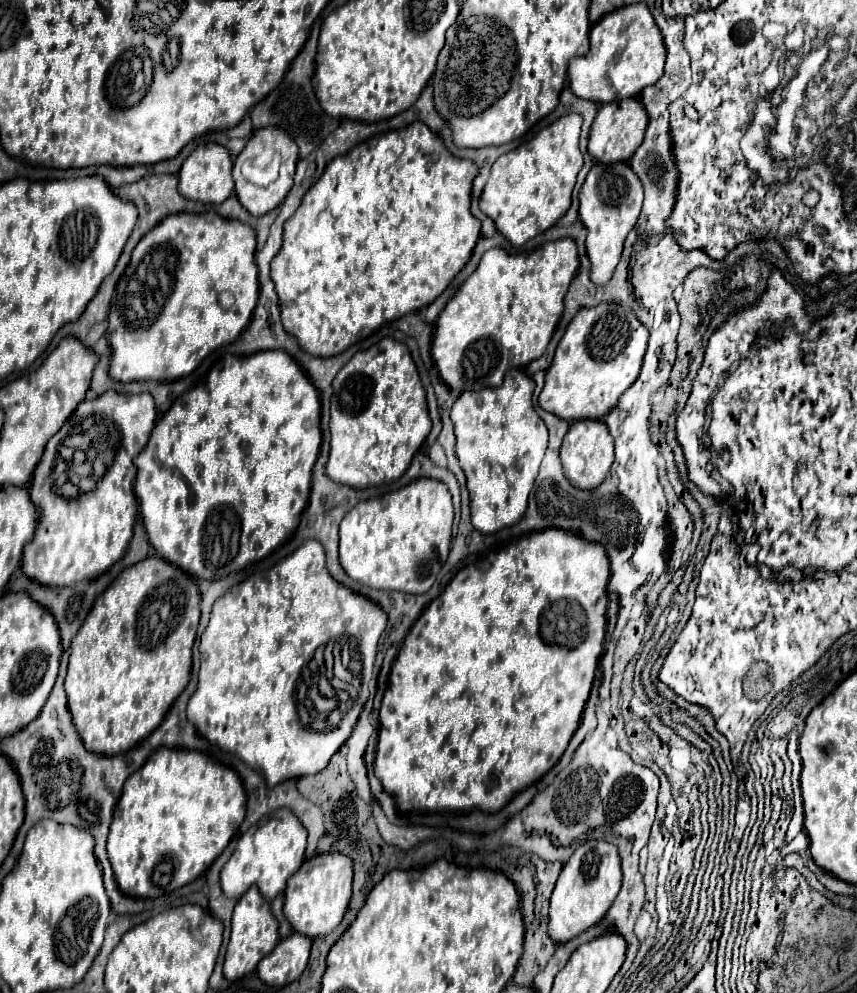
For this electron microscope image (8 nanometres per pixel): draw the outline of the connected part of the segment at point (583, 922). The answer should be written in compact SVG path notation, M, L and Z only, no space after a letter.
M588 841L580 845L564 865L550 897L550 939L554 939L554 943L566 943L586 929L594 927L608 913L620 887L622 869L618 849L608 841Z

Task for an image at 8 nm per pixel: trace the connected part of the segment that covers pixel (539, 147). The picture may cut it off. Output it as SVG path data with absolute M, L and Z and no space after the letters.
M566 113L542 129L532 141L500 155L492 165L490 179L484 187L486 195L482 191L480 197L480 211L496 223L496 229L514 247L550 229L570 209L576 175L584 165L584 157L578 149L580 127L582 115Z

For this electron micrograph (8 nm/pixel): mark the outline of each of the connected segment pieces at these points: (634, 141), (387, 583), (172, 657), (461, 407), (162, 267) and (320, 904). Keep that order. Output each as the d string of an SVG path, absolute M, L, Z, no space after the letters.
M620 99L620 101L606 103L600 107L600 111L592 123L588 151L600 163L628 161L634 155L636 147L640 147L646 125L648 125L648 113L644 111L644 105L638 99Z
M416 479L410 485L358 503L340 523L340 563L350 579L372 589L426 593L450 551L452 497L436 479Z
M148 557L136 565L126 567L114 581L112 585L98 595L92 611L88 613L88 619L84 621L84 627L80 627L80 631L76 633L76 637L72 639L72 653L70 653L70 665L68 665L68 675L66 675L66 693L68 693L68 709L72 713L72 725L76 727L84 747L92 753L98 755L118 755L124 753L128 749L132 749L136 743L144 741L164 719L164 715L168 713L168 709L172 707L172 703L180 697L180 693L186 689L188 681L190 681L190 673L192 673L192 645L194 645L194 637L196 637L196 627L198 627L198 619L200 619L200 591L196 581L192 579L192 575L180 571L176 565L160 559L160 557Z
M512 369L504 377L500 387L488 387L484 391L466 391L452 405L450 417L456 429L456 455L466 475L466 487L470 493L472 525L480 533L496 533L504 527L520 523L528 507L528 495L534 487L540 463L548 445L548 429L532 405L534 381L522 369Z
M214 211L202 213L202 215L194 215L194 213L174 213L168 215L164 221L160 221L152 231L148 231L148 235L144 239L140 239L140 243L134 247L132 259L126 267L126 271L122 273L118 285L116 285L116 293L112 297L112 305L110 305L110 313L108 313L108 343L112 347L112 357L110 357L110 377L114 381L120 383L130 383L130 381L176 381L180 377L190 375L200 363L202 359L212 353L214 349L234 343L242 329L250 323L252 311L256 307L258 301L258 267L254 263L254 251L256 251L256 233L252 231L252 227L244 227L244 223L236 223L232 219L224 219L220 215L216 215Z
M324 853L306 859L288 881L284 915L292 929L306 937L320 937L336 929L352 897L352 859L342 853Z

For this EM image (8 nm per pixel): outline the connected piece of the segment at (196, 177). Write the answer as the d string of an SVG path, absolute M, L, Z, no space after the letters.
M206 143L198 145L188 159L184 161L180 173L178 173L178 191L186 199L200 201L200 203L222 203L232 195L234 191L234 179L232 179L232 159L226 147L218 143Z

